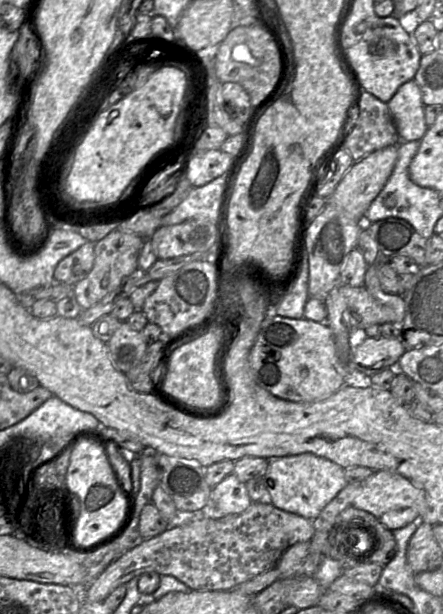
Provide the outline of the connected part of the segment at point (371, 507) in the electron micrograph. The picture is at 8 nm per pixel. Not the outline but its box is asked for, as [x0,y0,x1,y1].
[352,471,424,531]

